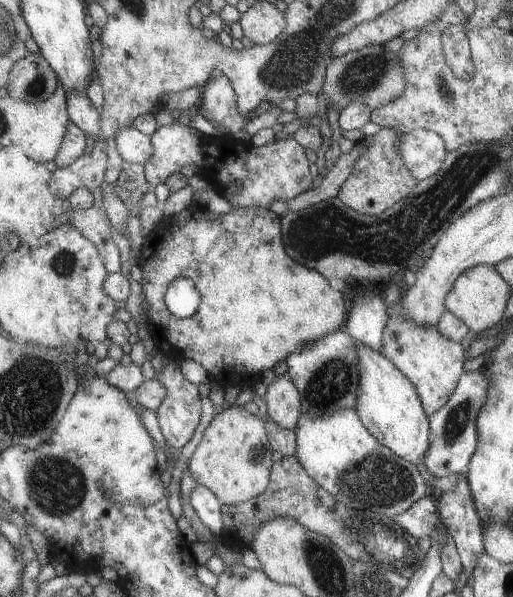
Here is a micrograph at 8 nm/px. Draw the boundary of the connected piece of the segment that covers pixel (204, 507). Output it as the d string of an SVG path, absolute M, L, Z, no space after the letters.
M196 484L190 494L190 504L210 530L220 534L223 530L224 517L221 511L221 500L215 492L212 492L202 484Z

